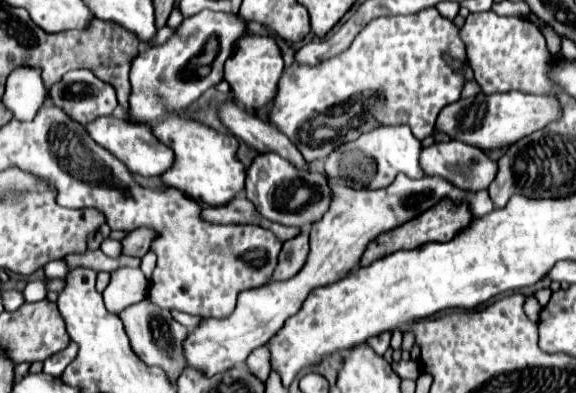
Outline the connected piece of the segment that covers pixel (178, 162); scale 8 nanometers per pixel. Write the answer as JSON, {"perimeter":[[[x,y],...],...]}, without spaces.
{"perimeter":[[[177,114],[167,116],[163,122],[153,126],[153,134],[175,152],[173,168],[161,176],[167,186],[173,186],[209,206],[225,206],[245,190],[247,172],[243,162],[237,158],[239,140],[233,134],[221,134],[193,118]]]}

